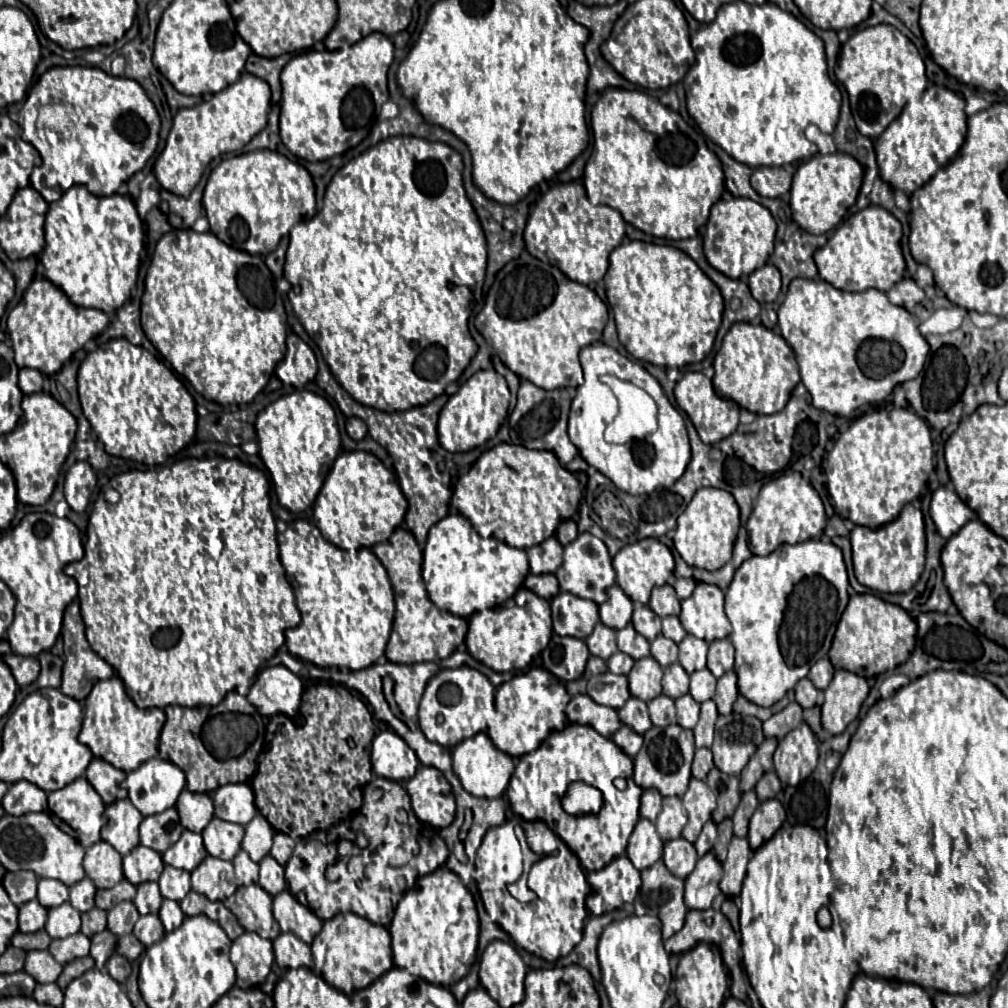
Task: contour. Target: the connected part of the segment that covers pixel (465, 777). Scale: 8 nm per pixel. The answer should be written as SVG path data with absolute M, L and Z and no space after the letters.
M477 733L473 735L473 739L461 741L457 747L453 747L451 757L453 757L453 771L459 777L463 789L475 797L489 797L489 799L501 797L515 769L513 759L507 753L499 751L487 733Z

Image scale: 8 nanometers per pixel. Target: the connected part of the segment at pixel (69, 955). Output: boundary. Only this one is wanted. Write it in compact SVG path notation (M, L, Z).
M75 933L75 935L65 937L65 939L53 939L49 945L49 953L61 965L65 965L73 959L89 955L89 937L85 937L83 933Z

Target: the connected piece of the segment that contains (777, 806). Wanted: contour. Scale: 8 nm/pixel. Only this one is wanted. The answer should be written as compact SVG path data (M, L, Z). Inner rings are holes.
M777 799L763 801L757 807L757 811L753 813L753 819L749 823L747 841L749 841L751 849L757 849L767 839L771 839L775 835L775 831L781 827L783 819L785 819L785 809Z

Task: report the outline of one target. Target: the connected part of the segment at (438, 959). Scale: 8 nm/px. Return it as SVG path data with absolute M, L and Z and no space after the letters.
M439 867L423 875L403 893L389 925L393 963L419 979L449 987L463 979L476 962L479 939L479 917L473 895L461 879Z

